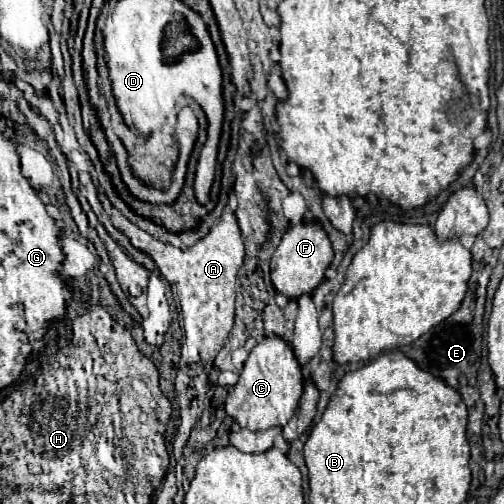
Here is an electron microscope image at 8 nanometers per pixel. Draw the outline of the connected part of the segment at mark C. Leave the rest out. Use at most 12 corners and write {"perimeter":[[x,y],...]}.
{"perimeter":[[281,336],[251,352],[225,400],[239,426],[285,426],[303,374]]}

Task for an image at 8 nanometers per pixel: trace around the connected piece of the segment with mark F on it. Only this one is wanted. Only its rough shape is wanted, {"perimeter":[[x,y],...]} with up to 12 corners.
{"perimeter":[[293,224],[271,280],[287,298],[311,294],[333,248],[319,224]]}

